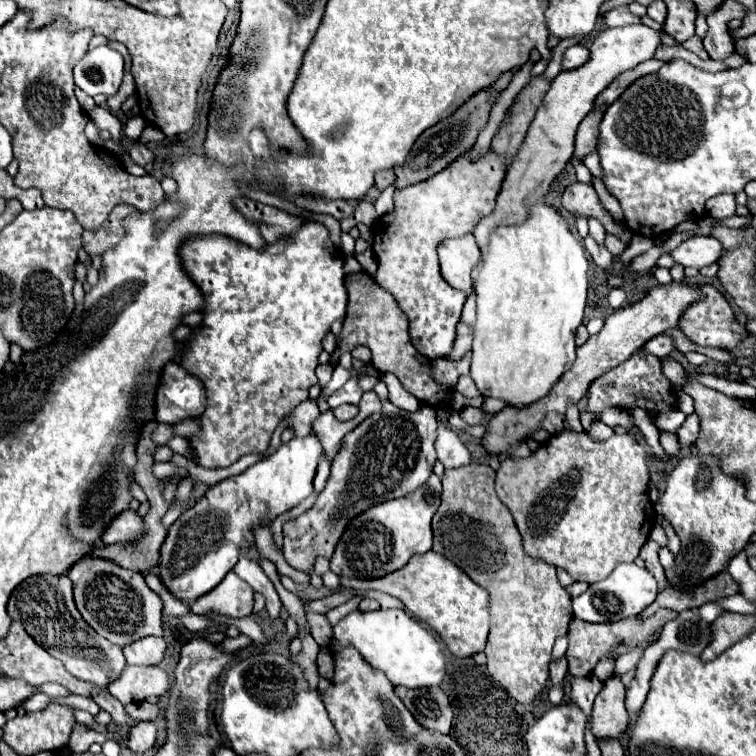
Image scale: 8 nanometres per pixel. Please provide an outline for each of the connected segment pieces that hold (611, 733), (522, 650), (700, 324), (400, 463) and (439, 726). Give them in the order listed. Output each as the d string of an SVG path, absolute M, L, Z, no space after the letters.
M611 674L603 682L603 690L597 694L591 712L591 726L597 738L619 738L619 734L627 728L629 714L623 700L625 686L621 682L621 674Z
M467 464L463 468L445 470L443 474L443 496L441 506L433 516L433 550L443 554L455 566L459 566L475 584L483 586L491 596L491 618L493 626L489 632L487 672L497 680L511 698L517 702L533 702L535 696L545 688L549 678L549 656L557 636L565 636L571 612L571 594L557 582L555 568L545 560L527 556L523 538L515 528L513 516L495 494L495 470L487 464Z
M701 284L701 288L703 288L703 292L705 292L705 298L699 300L699 302L695 302L695 304L691 304L691 306L683 312L683 316L681 316L681 320L679 320L679 328L685 332L685 336L687 336L689 340L693 340L693 342L699 344L699 346L711 346L711 348L719 348L719 350L733 352L745 338L749 338L749 336L753 336L753 334L737 322L737 318L735 318L731 306L729 306L729 302L727 302L727 298L725 298L715 286L711 286L711 284Z
M385 398L381 412L363 420L343 438L341 452L331 464L327 486L319 494L313 508L299 518L285 522L283 556L287 564L303 572L311 570L315 556L331 558L349 520L379 502L401 498L419 488L429 478L437 460L433 448L435 436L437 412L431 406L421 406L417 412L405 412Z
M397 686L395 694L403 700L407 710L411 710L411 714L421 726L437 730L441 734L449 734L453 722L453 710L441 688L407 690L403 686Z

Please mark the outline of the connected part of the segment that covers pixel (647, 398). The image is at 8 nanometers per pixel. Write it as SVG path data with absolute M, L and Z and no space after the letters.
M637 350L635 356L631 356L627 362L619 364L617 368L605 372L597 380L593 380L589 388L589 410L595 414L601 414L609 404L615 406L641 406L649 414L659 414L675 408L675 396L669 388L669 380L661 372L661 362L659 358L651 356L645 350Z

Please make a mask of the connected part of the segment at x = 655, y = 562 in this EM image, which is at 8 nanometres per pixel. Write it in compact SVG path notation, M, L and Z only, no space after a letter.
M648 539L640 550L639 557L644 560L646 568L653 574L658 584L658 590L663 591L669 582L664 573L663 567L660 565L658 551L660 546L653 540Z

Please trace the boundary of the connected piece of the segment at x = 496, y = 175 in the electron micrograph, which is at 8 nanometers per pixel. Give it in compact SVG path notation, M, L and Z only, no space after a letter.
M487 152L477 162L471 162L471 154L465 154L433 178L397 190L395 210L381 216L373 226L373 252L379 264L375 280L395 296L409 318L411 342L431 360L453 352L455 326L467 298L443 280L435 248L447 238L473 232L475 224L493 212L503 178L505 164L501 156Z

